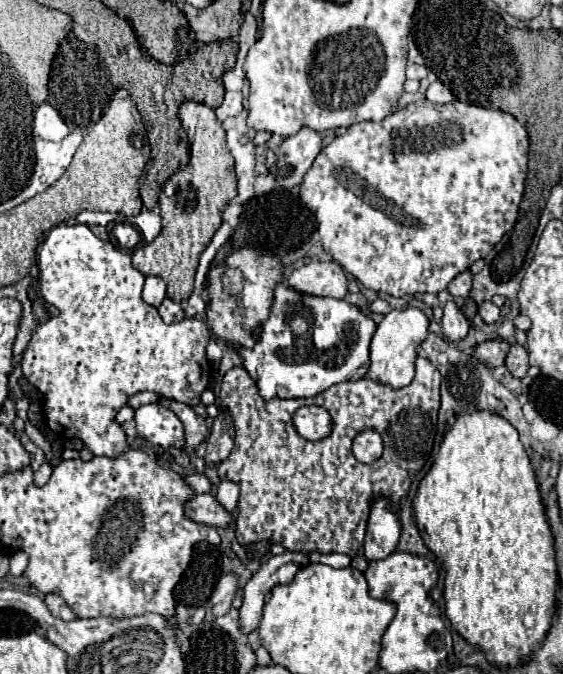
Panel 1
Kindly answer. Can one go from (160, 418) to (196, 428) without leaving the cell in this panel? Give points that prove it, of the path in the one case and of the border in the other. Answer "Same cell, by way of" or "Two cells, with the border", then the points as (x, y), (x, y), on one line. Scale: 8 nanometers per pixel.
Two cells, with the border (161, 403), (166, 406), (166, 409), (172, 410), (183, 423), (185, 431), (185, 447), (183, 450)

